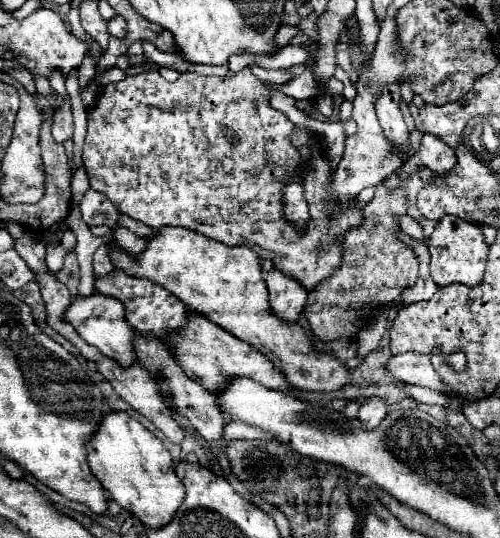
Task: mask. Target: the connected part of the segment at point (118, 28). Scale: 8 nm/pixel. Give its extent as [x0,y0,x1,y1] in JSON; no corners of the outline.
[108,16,126,38]

